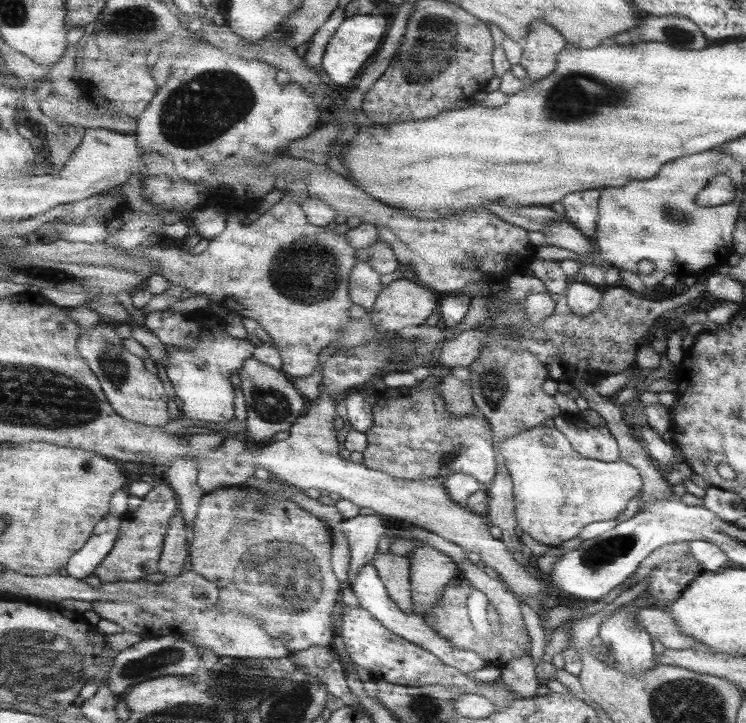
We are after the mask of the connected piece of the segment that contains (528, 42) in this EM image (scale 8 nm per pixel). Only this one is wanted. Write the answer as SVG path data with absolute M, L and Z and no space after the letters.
M537 20L529 24L527 36L519 40L519 44L523 50L519 66L527 72L527 80L539 82L555 70L557 54L565 48L567 40L561 38L561 34L551 26Z

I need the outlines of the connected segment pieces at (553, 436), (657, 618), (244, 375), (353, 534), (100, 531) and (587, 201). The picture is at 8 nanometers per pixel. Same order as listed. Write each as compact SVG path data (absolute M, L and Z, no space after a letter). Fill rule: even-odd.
M543 424L525 432L519 432L511 438L501 440L499 444L495 442L495 452L501 458L501 464L505 466L507 474L511 476L513 484L513 508L515 508L515 522L521 532L529 534L535 542L549 546L549 550L535 558L537 572L543 574L543 578L549 574L553 562L559 560L561 554L557 554L557 548L561 542L569 538L577 538L581 528L585 524L593 522L609 522L613 520L619 512L623 512L629 506L629 500L639 496L641 492L641 474L625 462L599 462L599 460L589 460L581 458L577 452L573 452L571 444L555 430L555 428L545 428ZM543 438L549 438L551 444L543 444Z
M649 606L637 612L637 624L643 626L651 638L661 642L669 650L705 650L701 642L697 642L693 636L687 636L679 628L677 620L671 614L663 612L657 606Z
M249 358L237 374L241 378L241 390L247 402L247 426L243 434L247 440L251 440L251 444L275 442L275 434L291 432L293 424L297 424L297 420L301 420L301 416L307 414L309 402L293 386L291 376L283 370L275 370L255 358Z
M379 514L371 516L357 516L353 520L343 520L343 530L351 546L351 572L349 580L357 580L359 572L373 564L377 558L377 546L381 538L387 534L391 536L391 530L387 528L387 522Z
M111 514L105 520L101 520L97 524L97 530L93 532L93 538L85 544L85 548L81 548L73 556L73 560L69 560L65 574L79 580L95 574L97 568L103 564L103 560L115 548L121 534L121 524L123 524L123 518L115 518Z
M583 190L583 192L573 192L561 198L563 206L563 218L569 226L573 226L579 234L589 238L591 246L595 242L595 232L597 232L597 204L599 204L599 194L601 190Z

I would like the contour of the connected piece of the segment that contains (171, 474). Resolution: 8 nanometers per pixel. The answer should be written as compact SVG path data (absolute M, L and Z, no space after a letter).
M177 460L177 464L173 464L165 470L165 474L169 478L169 486L173 486L173 490L177 490L181 510L185 514L187 524L191 528L195 528L201 504L207 496L207 492L199 486L197 464L191 460Z

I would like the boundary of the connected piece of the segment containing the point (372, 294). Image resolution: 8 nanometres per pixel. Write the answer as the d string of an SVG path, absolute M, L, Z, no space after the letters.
M359 262L353 270L351 298L353 298L355 304L365 308L365 312L367 312L365 320L371 318L371 314L375 310L375 304L377 304L377 298L385 290L381 276L383 274L379 274L379 270L371 262Z

